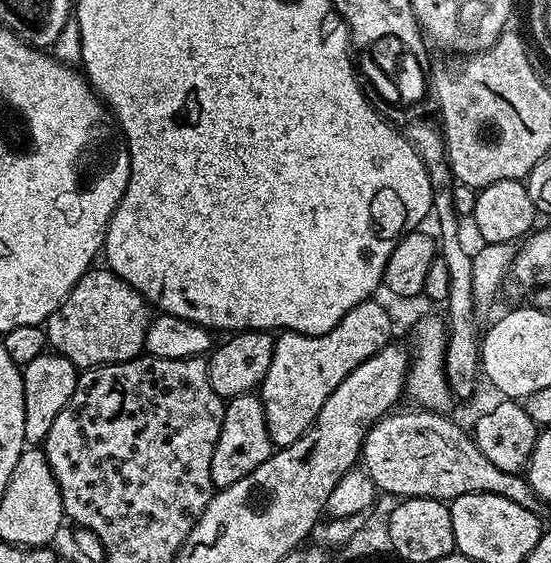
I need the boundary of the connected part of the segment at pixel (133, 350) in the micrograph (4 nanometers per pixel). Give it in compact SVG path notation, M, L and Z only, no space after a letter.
M93 268L88 270L74 284L70 296L59 306L46 323L48 346L55 353L68 358L78 368L91 368L93 366L109 366L112 362L128 362L132 358L139 358L144 354L144 341L150 321L150 303L143 298L126 280L112 273L107 268Z

